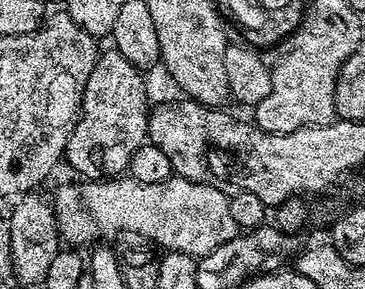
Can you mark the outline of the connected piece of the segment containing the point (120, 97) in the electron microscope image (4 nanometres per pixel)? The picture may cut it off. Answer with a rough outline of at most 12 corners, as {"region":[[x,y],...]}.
{"region":[[101,50],[64,150],[85,180],[123,176],[148,137],[141,68]]}

